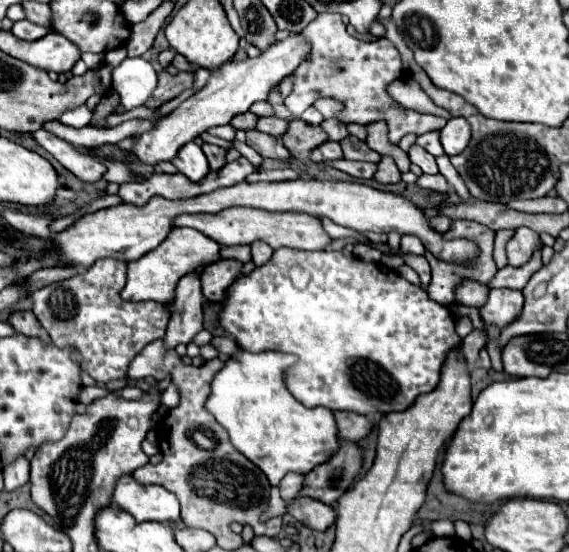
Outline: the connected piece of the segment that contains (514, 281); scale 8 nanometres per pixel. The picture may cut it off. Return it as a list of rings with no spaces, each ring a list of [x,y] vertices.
[[[536,251],[536,255],[526,263],[526,265],[522,265],[522,267],[504,267],[504,269],[500,269],[496,275],[494,275],[494,279],[490,279],[486,285],[488,285],[488,289],[496,289],[496,287],[512,287],[512,289],[522,289],[526,283],[528,283],[528,279],[530,279],[530,275],[534,273],[534,271],[538,271],[542,267],[542,261],[540,261],[540,251]]]

